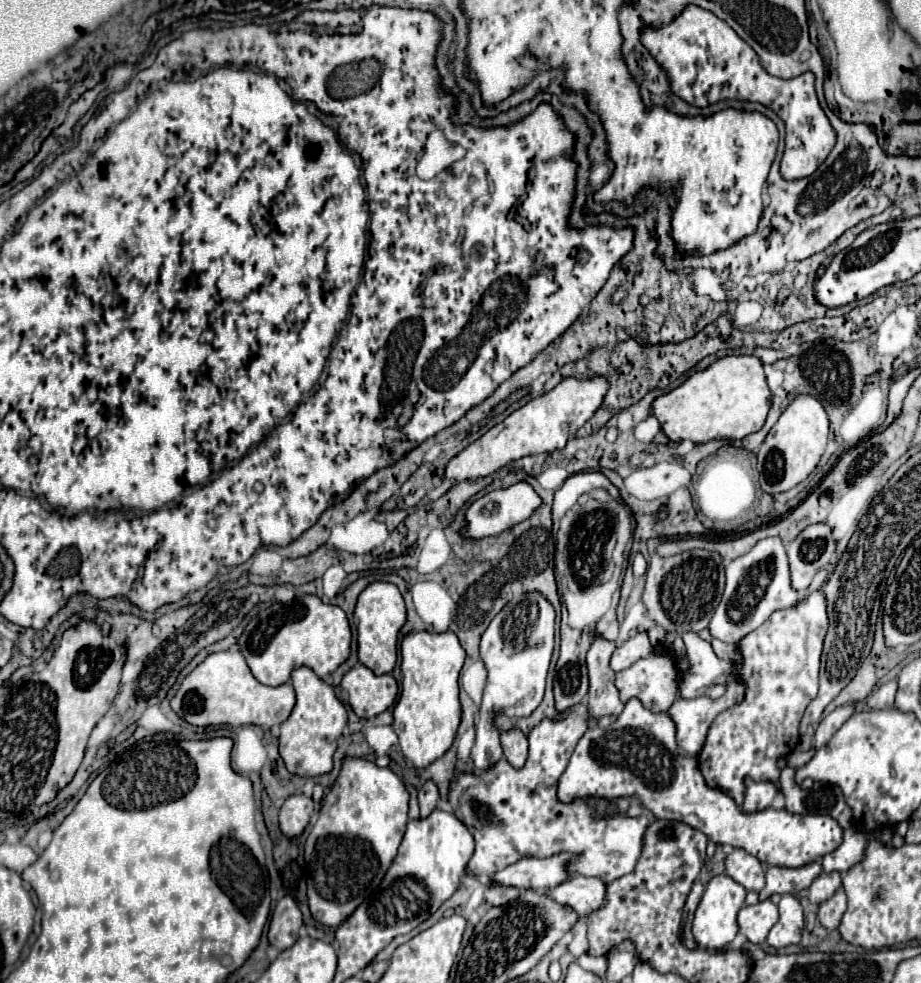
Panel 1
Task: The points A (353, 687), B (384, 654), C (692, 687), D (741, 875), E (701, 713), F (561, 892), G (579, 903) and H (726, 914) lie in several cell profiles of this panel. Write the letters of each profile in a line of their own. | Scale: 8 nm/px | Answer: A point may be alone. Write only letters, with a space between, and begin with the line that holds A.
A
B
C
D
E
F G
H

